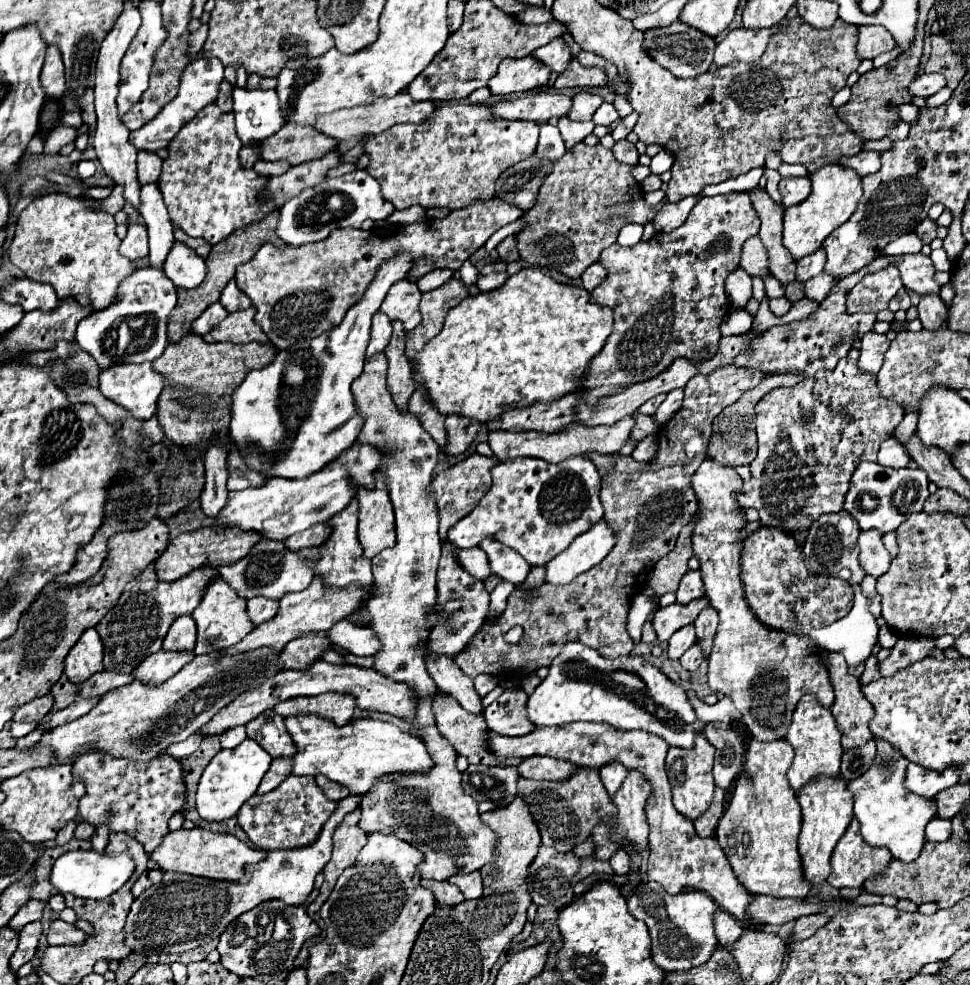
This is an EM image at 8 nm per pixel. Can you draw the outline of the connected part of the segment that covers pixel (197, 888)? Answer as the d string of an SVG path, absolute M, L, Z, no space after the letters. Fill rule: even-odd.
M348 795L340 801L340 809L320 833L320 839L312 847L300 847L296 851L268 851L268 857L258 865L248 867L250 881L246 885L212 881L186 873L164 873L156 887L150 887L134 899L126 921L126 945L142 955L154 953L182 953L196 949L212 939L218 939L226 925L230 925L238 915L254 909L262 901L280 899L286 905L304 905L314 889L316 875L324 869L332 853L332 831L344 819L346 813L354 811L360 803L360 795Z

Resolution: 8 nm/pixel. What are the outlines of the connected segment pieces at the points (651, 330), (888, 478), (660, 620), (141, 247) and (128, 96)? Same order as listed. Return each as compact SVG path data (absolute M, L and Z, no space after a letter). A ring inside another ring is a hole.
M728 193L700 199L686 223L672 233L656 233L650 241L640 241L632 247L620 247L614 243L604 249L600 263L606 269L606 281L590 295L592 303L610 307L614 313L614 331L608 337L604 349L590 361L576 391L586 391L584 401L588 407L600 405L600 399L614 395L618 389L648 381L666 371L672 361L684 357L692 363L710 359L718 351L720 323L728 313L728 297L724 291L726 277L738 269L742 245L748 237L758 235L760 219L746 193Z
M864 461L858 465L858 469L852 475L850 489L844 499L844 511L850 513L858 521L862 531L876 529L880 535L886 535L890 531L896 531L908 515L922 511L924 501L930 495L928 483L930 483L930 479L926 477L926 473L922 469L892 469L892 467L884 467L880 463ZM864 495L870 495L872 499L878 501L874 505L874 509L862 509Z
M702 597L702 599L696 599L696 601L688 603L688 605L674 603L674 605L658 609L656 615L654 615L654 631L658 635L658 641L666 643L674 635L676 629L694 623L696 617L698 617L698 613L704 607L708 607L708 603L710 601L706 597Z
M130 223L128 235L120 243L120 253L132 261L148 255L148 233L144 223Z
M142 1L140 13L142 13L142 27L138 29L136 37L132 39L130 49L126 51L126 55L122 59L122 67L120 67L120 93L116 97L118 115L124 115L138 101L138 95L142 95L142 91L146 89L146 81L148 81L150 67L152 67L152 55L160 47L160 43L164 43L164 39L166 39L160 5L156 1Z

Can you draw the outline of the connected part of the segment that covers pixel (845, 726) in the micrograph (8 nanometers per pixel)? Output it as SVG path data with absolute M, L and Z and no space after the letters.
M828 653L830 681L836 691L836 701L832 705L832 715L836 717L838 729L842 731L842 747L856 749L866 745L874 735L868 723L874 715L872 705L864 699L860 691L860 681L848 673L848 665L842 655Z

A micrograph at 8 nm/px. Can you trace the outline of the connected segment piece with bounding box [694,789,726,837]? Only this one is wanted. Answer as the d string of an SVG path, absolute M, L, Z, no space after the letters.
M716 789L714 793L714 801L712 801L712 807L700 817L694 821L694 827L696 827L696 833L700 837L712 837L716 833L716 827L718 827L718 821L722 819L724 815L724 801L726 801L726 793Z

